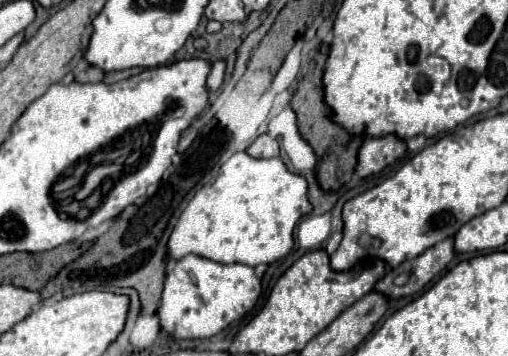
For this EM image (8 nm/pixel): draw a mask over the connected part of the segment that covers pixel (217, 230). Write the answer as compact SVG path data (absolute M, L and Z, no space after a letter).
M245 151L235 153L181 213L169 237L169 257L181 259L195 253L217 263L243 263L251 267L273 263L291 251L293 229L311 209L307 179L291 173L279 157L255 159Z

